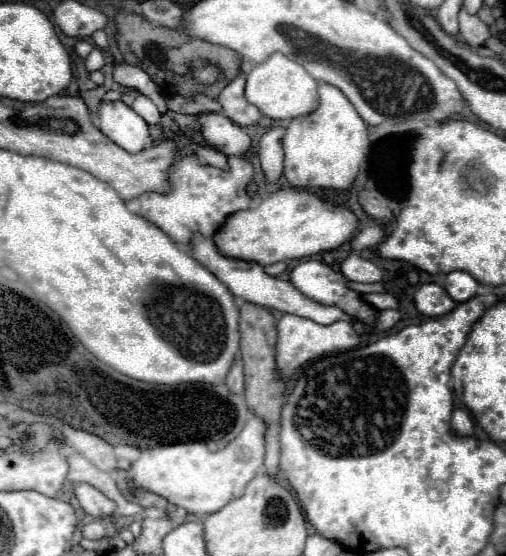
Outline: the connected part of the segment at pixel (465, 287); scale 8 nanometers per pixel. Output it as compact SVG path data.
M450 272L444 278L444 288L454 302L466 302L472 296L476 296L478 282L466 272Z

